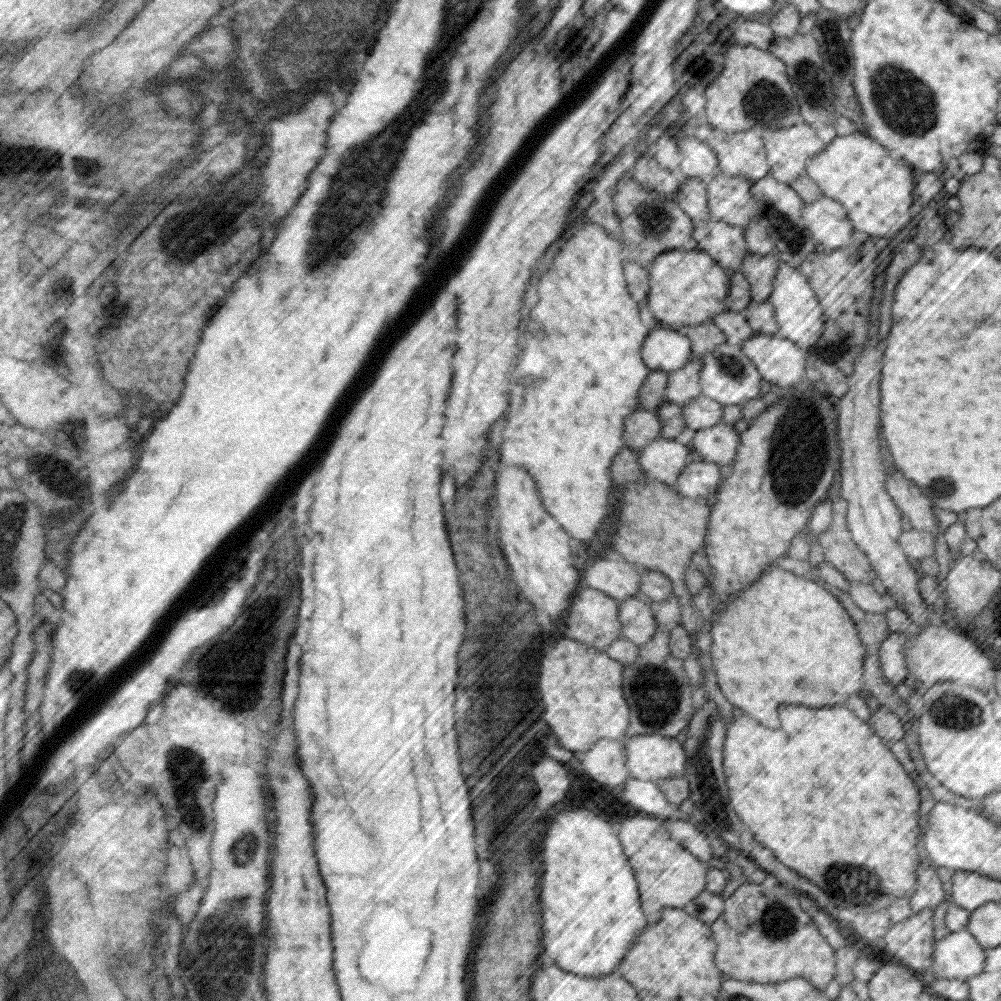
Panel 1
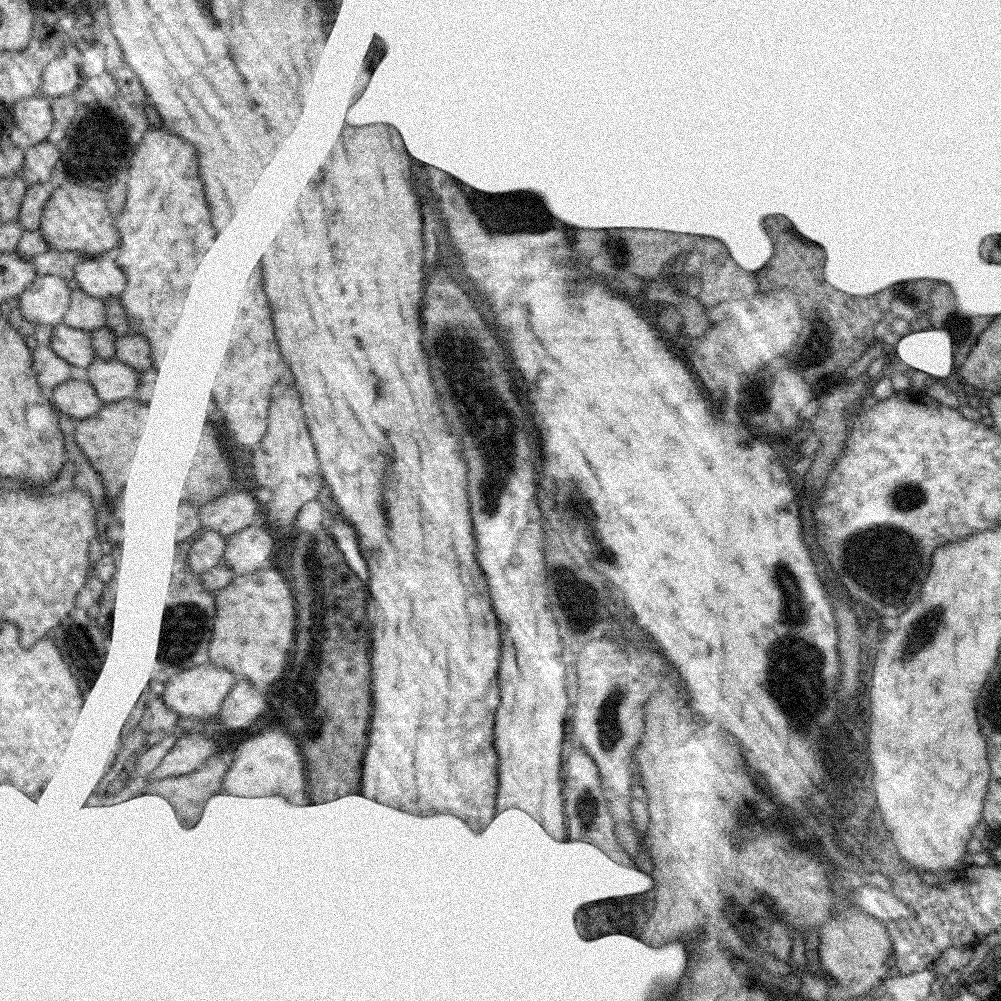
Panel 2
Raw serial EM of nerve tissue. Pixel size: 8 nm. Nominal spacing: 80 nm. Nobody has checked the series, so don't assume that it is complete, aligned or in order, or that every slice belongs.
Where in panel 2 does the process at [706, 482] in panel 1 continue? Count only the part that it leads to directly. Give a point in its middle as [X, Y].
[73, 398]

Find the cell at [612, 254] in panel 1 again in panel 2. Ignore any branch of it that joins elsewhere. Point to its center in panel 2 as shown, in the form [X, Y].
[171, 296]

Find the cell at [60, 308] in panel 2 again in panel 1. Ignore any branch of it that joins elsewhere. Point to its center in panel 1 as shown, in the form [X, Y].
[730, 377]

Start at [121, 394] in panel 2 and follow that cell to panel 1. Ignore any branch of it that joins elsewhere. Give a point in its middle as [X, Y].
[665, 459]

